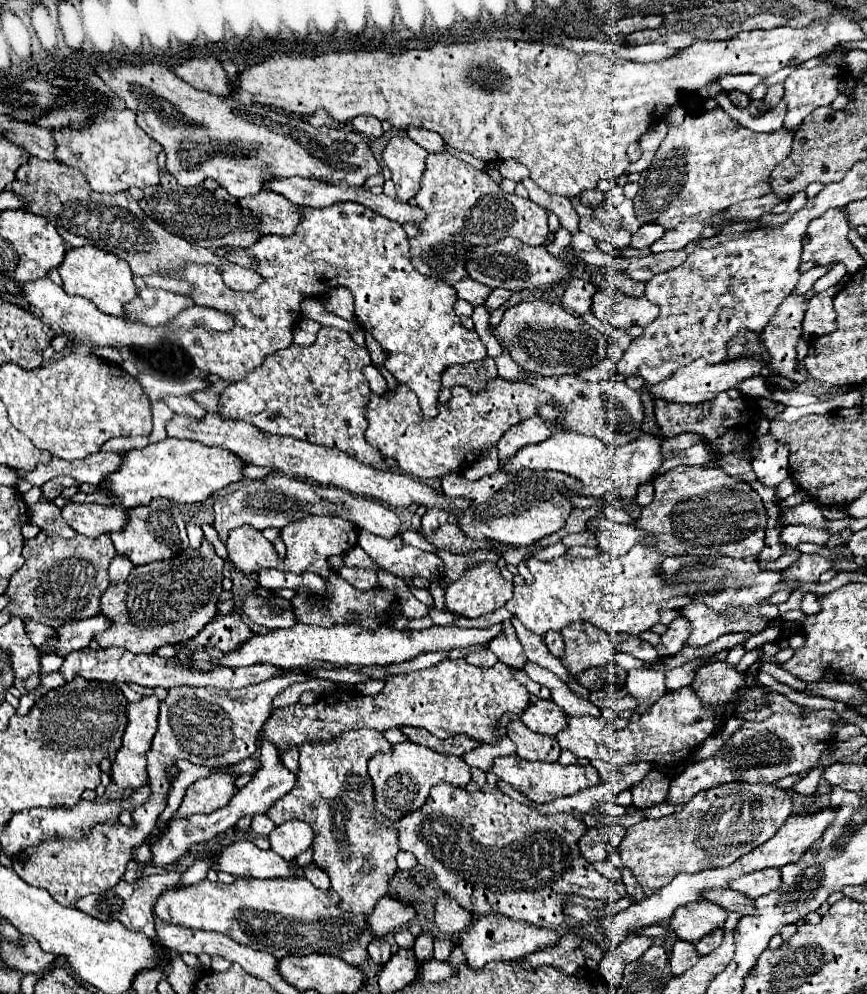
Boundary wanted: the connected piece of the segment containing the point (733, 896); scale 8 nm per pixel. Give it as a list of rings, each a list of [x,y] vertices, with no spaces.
[[[711,889],[711,893],[703,893],[703,899],[721,905],[727,911],[739,911],[743,915],[755,913],[755,901],[733,889]]]

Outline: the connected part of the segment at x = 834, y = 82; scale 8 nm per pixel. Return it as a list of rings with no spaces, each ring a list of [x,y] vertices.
[[[819,65],[813,69],[805,69],[799,67],[795,69],[787,79],[785,79],[785,101],[789,103],[789,111],[785,117],[785,127],[787,129],[799,129],[801,121],[813,113],[817,107],[821,105],[831,105],[835,101],[835,97],[839,95],[839,85],[843,79],[843,71],[837,67],[827,67],[827,65]]]

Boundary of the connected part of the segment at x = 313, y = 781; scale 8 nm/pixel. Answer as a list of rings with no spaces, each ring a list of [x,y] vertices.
[[[373,729],[347,731],[343,737],[335,737],[335,741],[305,743],[301,745],[295,787],[267,811],[275,825],[299,819],[313,827],[313,861],[329,875],[331,887],[341,897],[339,907],[351,913],[371,913],[375,903],[387,893],[389,881],[397,871],[397,825],[377,813],[367,773],[367,761],[375,753],[389,751],[391,743]]]

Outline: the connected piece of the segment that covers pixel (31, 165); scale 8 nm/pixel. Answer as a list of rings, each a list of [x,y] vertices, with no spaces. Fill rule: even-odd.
[[[31,157],[29,163],[19,167],[17,179],[15,183],[11,183],[11,191],[23,197],[25,209],[29,209],[35,215],[47,217],[69,247],[93,245],[107,253],[115,253],[117,257],[125,259],[131,265],[135,277],[157,275],[161,269],[179,273],[177,269],[183,263],[191,261],[199,265],[207,263],[219,265],[223,269],[223,279],[227,287],[235,291],[255,291],[259,287],[261,277],[257,273],[233,265],[215,255],[215,251],[203,249],[195,243],[185,241],[179,235],[165,231],[159,223],[155,223],[139,209],[137,201],[131,197],[129,191],[95,193],[87,185],[87,179],[83,177],[83,173],[79,173],[79,169],[69,169],[67,165],[57,161],[43,161],[39,157]]]

